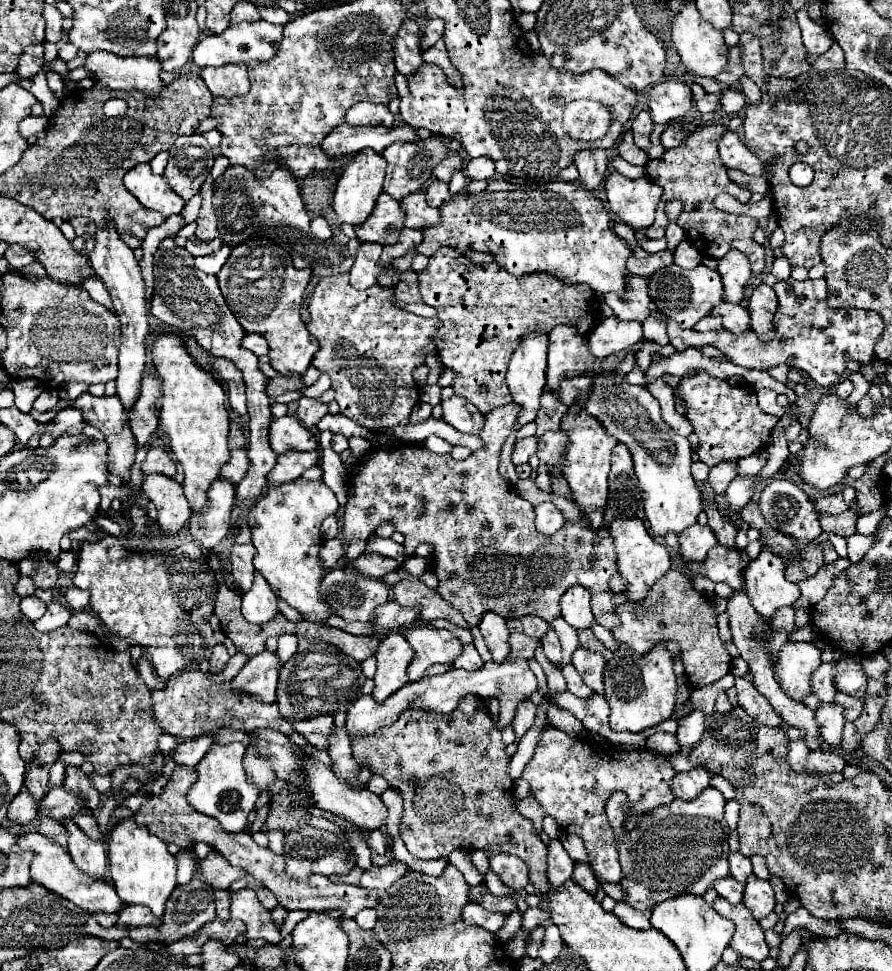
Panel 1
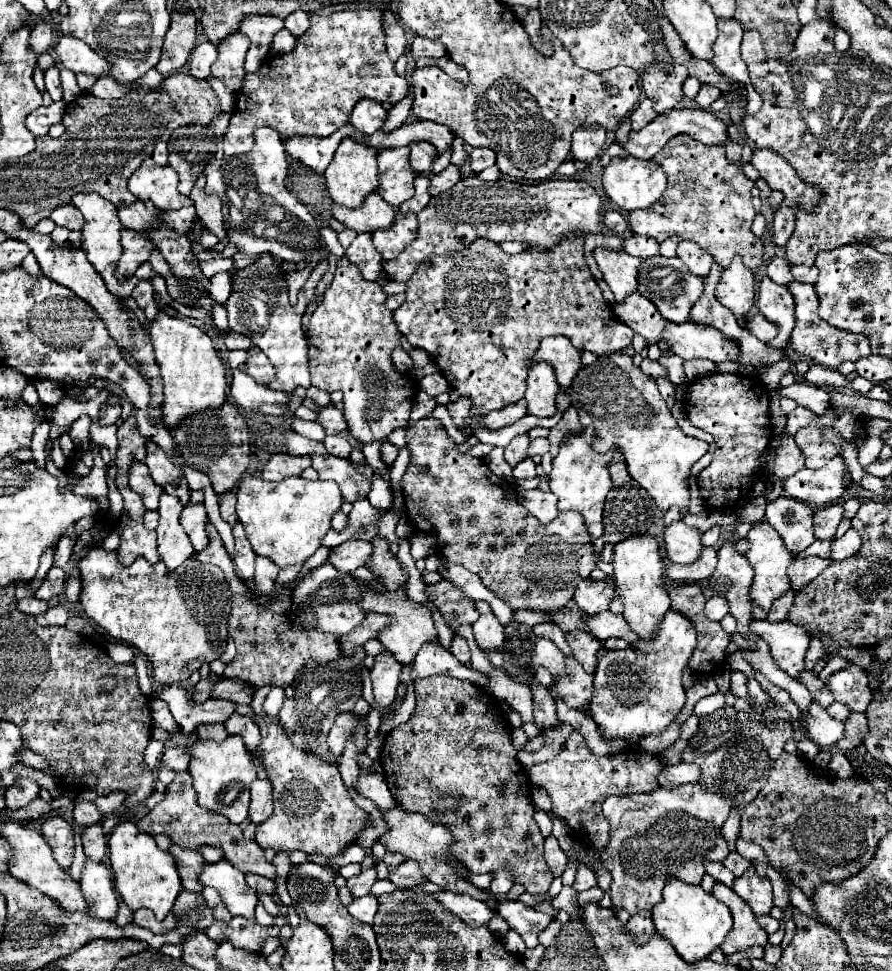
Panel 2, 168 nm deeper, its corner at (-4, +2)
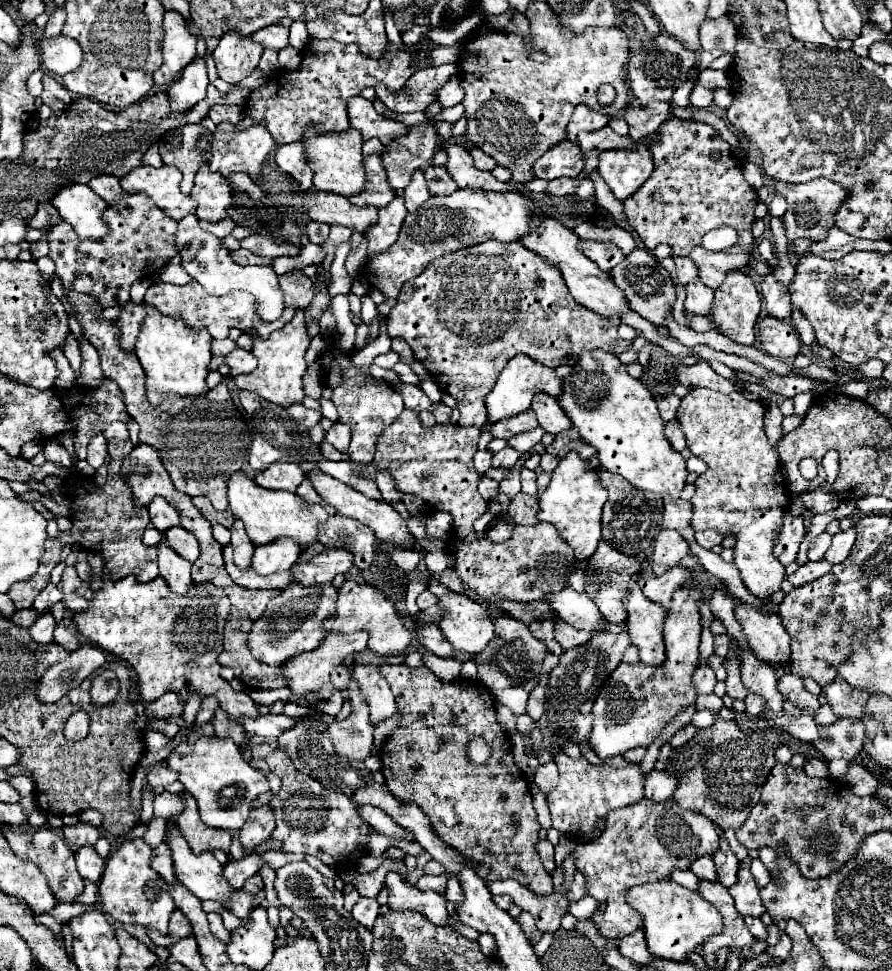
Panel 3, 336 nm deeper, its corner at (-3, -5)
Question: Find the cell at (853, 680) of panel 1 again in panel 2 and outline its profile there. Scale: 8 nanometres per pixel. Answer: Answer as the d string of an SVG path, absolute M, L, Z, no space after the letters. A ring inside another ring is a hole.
M849 663L845 669L833 673L827 679L827 687L835 701L845 703L851 711L865 711L873 699L867 671L855 663Z

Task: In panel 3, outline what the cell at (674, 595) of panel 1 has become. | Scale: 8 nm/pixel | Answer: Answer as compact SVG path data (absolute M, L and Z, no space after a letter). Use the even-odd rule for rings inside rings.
M566 584L560 592L546 594L546 602L560 620L578 630L600 632L598 626L606 624L606 620L600 616L596 604L588 598L588 594L578 594L570 584Z

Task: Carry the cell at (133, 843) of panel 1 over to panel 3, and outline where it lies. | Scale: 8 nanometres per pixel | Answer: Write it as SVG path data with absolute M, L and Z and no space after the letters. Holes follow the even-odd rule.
M128 840L118 850L110 852L98 886L100 908L122 924L140 924L156 928L160 934L168 934L168 920L176 906L168 894L168 884L150 868L150 858L152 848L144 840Z

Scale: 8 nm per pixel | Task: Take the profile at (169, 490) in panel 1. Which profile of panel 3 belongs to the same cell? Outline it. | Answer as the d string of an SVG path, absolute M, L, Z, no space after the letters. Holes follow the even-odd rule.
M158 544L158 566L160 566L160 576L168 582L170 592L178 594L178 596L186 596L190 586L192 586L192 578L190 578L190 570L192 564L184 558L180 558L174 550L170 550L166 544Z

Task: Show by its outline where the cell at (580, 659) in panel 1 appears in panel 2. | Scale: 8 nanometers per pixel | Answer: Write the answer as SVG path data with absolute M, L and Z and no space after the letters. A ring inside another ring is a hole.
M575 631L575 633L567 635L567 643L573 649L573 657L583 665L585 671L589 671L593 675L593 671L597 669L599 651L603 649L601 641L589 633Z

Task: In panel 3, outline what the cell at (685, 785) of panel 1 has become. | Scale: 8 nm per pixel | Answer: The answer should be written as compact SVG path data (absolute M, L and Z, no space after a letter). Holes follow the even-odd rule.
M652 770L646 774L646 782L644 782L644 798L654 800L654 802L664 802L672 796L672 792L676 790L678 780L672 778L666 772L658 772Z

